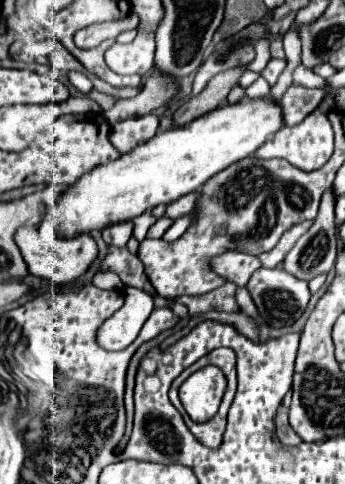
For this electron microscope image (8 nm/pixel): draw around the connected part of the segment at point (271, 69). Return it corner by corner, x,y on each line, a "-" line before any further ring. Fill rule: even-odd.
271,58
269,64
265,66
265,70
261,72
261,76
269,82
269,86
273,86
277,82
277,78
281,76
281,72
285,70
285,60
277,60
277,58

